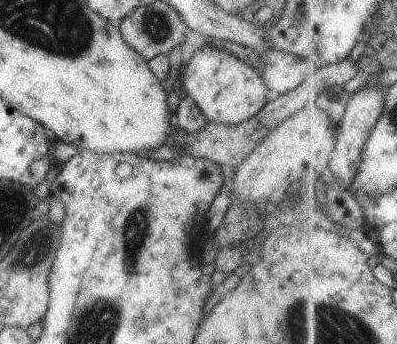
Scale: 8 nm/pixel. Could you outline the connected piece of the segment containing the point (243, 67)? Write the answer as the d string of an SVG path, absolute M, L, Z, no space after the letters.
M198 41L193 57L181 75L183 88L195 100L209 121L238 125L255 116L271 98L271 90L255 67L215 46L212 41Z

